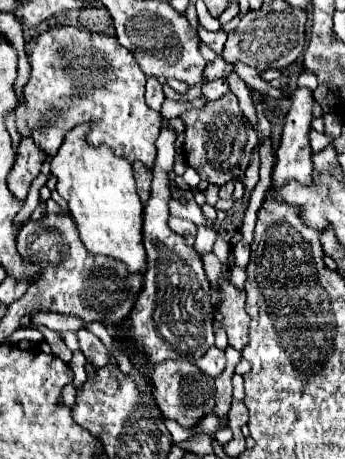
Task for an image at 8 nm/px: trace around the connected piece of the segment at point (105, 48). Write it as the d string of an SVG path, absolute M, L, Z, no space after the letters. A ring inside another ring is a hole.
M54 27L36 39L30 65L32 77L26 85L26 103L16 107L18 133L30 131L35 143L47 155L54 156L68 131L90 121L94 125L86 139L92 147L104 143L114 155L142 161L148 169L154 169L160 113L146 105L146 75L134 55L126 51L116 37L76 27Z

